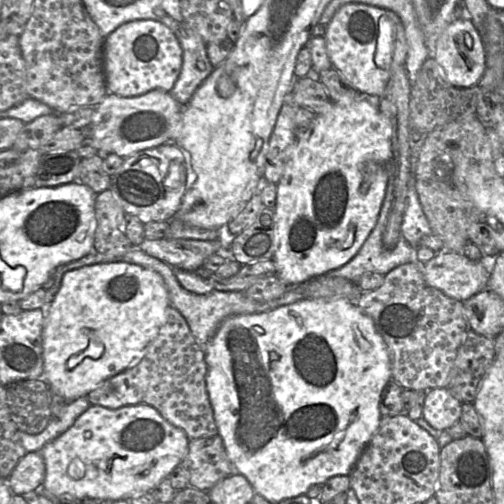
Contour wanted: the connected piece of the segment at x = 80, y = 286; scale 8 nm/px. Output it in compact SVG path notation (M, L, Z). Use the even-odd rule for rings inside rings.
M111 261L109 263L92 264L66 272L54 300L45 308L46 317L42 334L44 371L38 379L46 382L52 391L62 396L68 402L81 396L87 397L92 390L96 389L105 380L141 362L149 346L165 324L167 320L167 309L170 306L169 293L163 278L158 273L139 265L123 261Z

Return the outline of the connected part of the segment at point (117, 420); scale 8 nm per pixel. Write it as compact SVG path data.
M90 405L67 431L35 452L40 452L45 463L42 488L61 501L86 498L97 501L129 500L151 493L163 478L168 478L186 457L189 441L181 429L170 424L150 405L128 405L118 409Z

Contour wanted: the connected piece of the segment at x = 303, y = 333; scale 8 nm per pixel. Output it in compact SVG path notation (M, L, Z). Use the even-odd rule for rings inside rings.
M302 299L276 309L242 314L225 319L213 336L207 351L206 390L213 410L214 420L227 455L235 472L243 475L256 494L271 503L306 494L316 484L324 484L337 475L350 476L363 450L377 432L382 415L379 410L381 392L391 379L390 359L386 344L371 317L359 309L357 303L345 299Z

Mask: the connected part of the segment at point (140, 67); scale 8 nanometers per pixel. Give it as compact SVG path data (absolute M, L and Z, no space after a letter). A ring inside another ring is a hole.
M133 20L120 25L103 42L103 71L108 93L135 97L153 90L170 92L183 65L183 50L176 35L155 20Z

